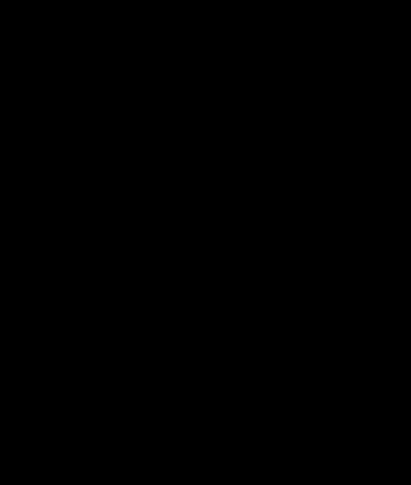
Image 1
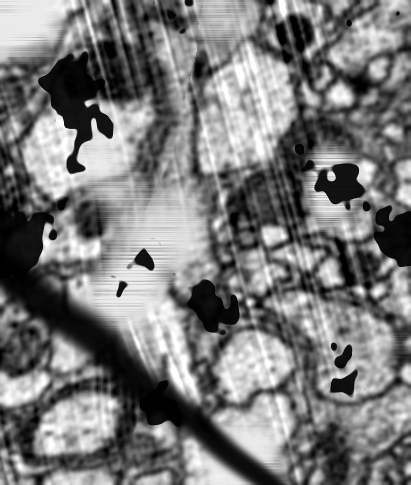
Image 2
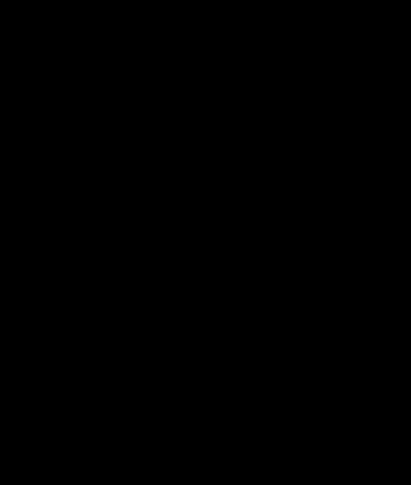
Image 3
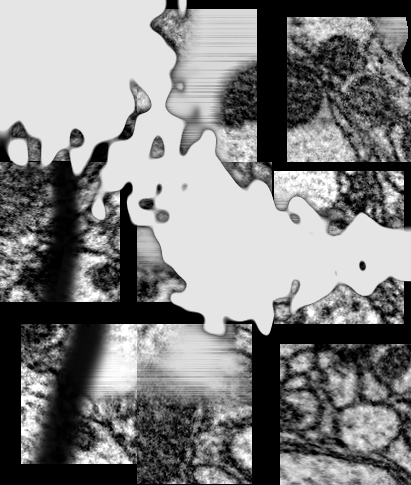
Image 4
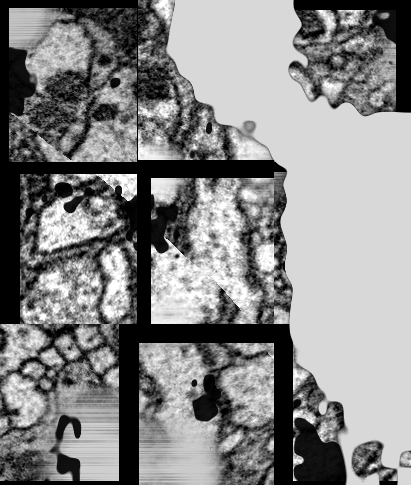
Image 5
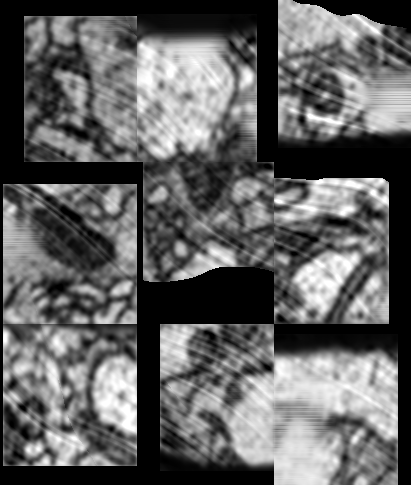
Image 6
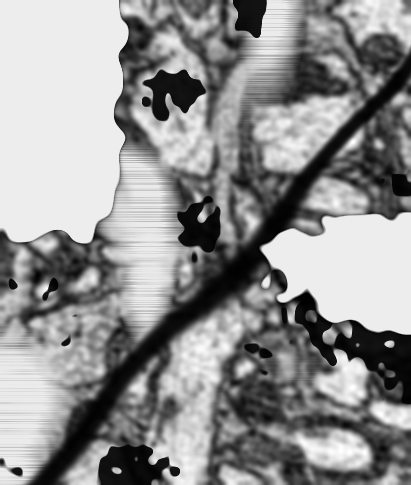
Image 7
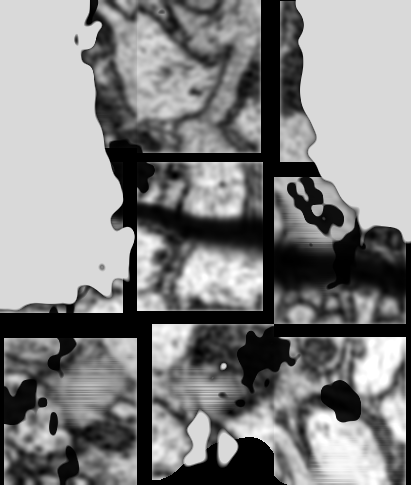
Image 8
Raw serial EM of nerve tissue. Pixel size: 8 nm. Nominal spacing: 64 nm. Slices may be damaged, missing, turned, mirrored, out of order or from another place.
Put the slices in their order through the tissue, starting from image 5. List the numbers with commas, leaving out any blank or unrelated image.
5, 6, 7, 2, 8, 4

